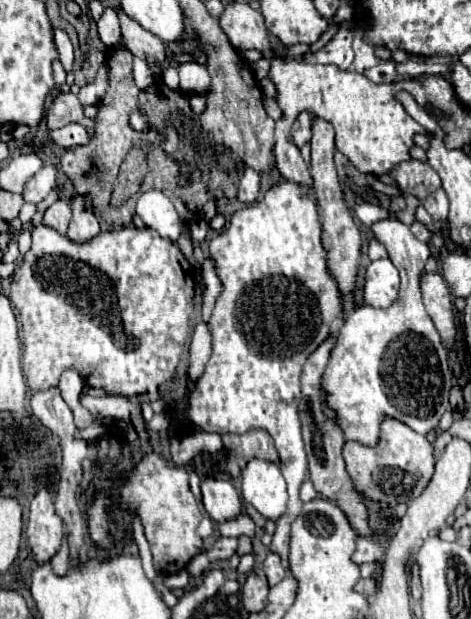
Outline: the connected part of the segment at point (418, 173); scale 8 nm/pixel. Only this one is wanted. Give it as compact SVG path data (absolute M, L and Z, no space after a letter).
M416 159L400 163L392 171L392 177L396 179L402 193L410 193L418 199L424 199L442 187L438 173L428 163Z

